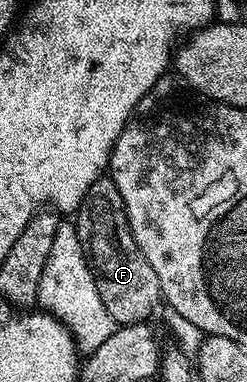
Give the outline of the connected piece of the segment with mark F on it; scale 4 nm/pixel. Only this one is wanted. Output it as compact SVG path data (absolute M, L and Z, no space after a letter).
M103 176L88 188L81 206L76 211L76 225L80 244L86 253L86 263L96 280L96 288L104 300L104 308L112 312L115 323L131 326L146 322L149 314L163 301L162 285L156 280L152 264L144 260L130 231L130 221L120 196L120 188L108 176Z

